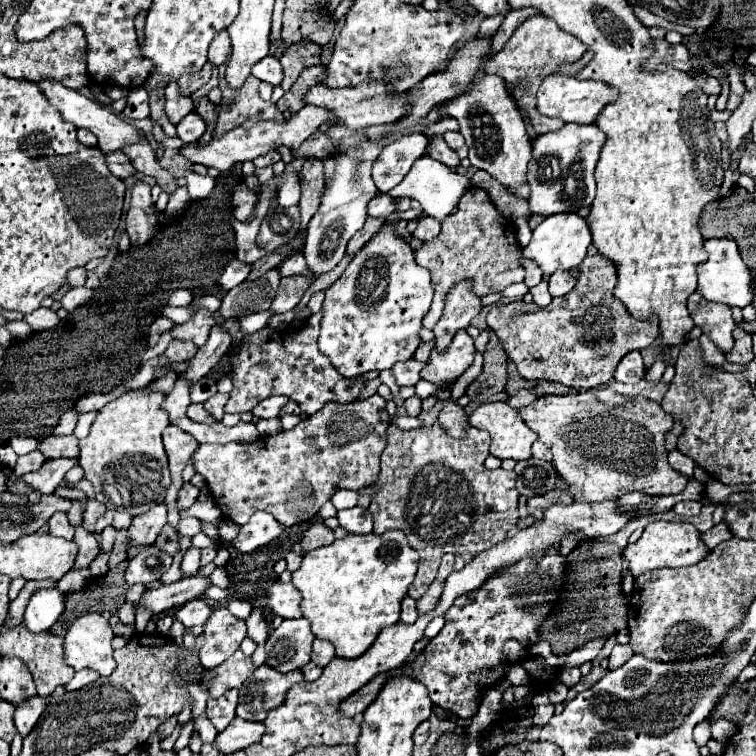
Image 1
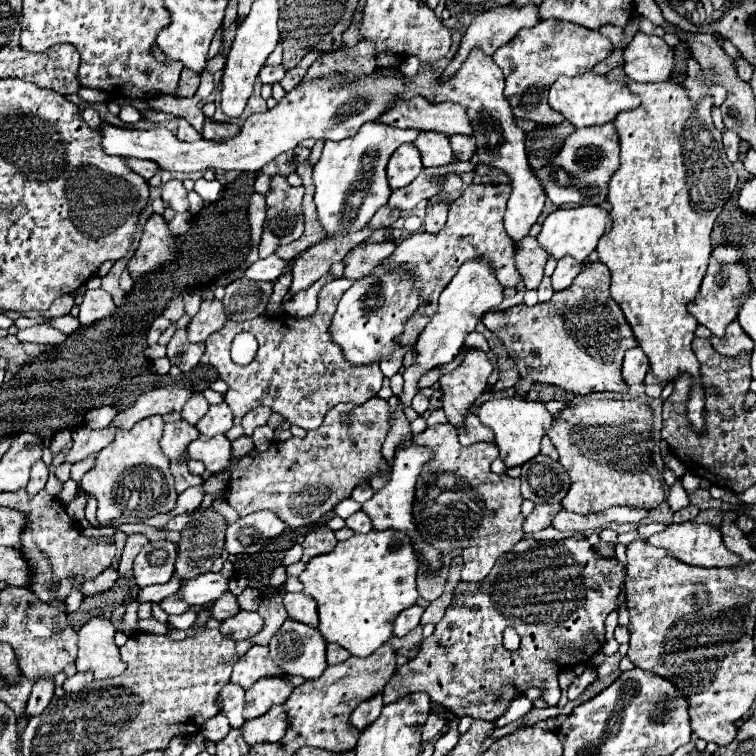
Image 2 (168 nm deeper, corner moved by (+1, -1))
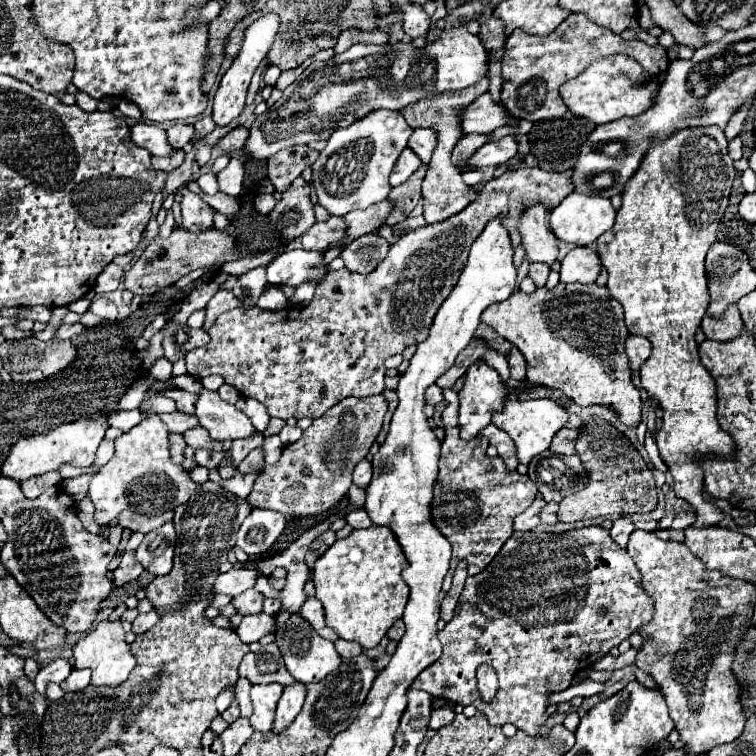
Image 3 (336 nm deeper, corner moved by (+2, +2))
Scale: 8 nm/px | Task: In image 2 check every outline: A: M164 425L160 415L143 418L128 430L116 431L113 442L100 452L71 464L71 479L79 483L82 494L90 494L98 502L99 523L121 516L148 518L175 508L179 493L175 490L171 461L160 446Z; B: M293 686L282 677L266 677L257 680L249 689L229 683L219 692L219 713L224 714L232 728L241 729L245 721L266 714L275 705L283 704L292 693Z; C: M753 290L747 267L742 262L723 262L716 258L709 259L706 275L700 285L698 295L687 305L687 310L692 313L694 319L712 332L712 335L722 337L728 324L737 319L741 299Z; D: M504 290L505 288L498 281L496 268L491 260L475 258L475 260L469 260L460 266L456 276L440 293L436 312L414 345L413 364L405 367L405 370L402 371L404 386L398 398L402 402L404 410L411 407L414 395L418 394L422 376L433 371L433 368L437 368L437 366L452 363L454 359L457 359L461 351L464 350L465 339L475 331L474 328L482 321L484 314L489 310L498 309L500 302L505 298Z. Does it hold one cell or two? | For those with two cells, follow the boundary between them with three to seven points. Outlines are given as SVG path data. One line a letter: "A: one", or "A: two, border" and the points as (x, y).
A: two, border (97, 453), (94, 465), (79, 482)
B: two, border (245, 689), (242, 711), (244, 721)
C: one
D: one

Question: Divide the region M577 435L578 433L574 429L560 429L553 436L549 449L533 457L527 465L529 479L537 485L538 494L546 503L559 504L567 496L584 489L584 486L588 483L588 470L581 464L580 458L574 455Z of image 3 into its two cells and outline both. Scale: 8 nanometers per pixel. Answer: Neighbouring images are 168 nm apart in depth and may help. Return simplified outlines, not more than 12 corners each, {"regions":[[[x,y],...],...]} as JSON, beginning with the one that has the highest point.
{"regions":[[[562,428],[553,436],[549,451],[570,456],[575,453],[578,433]],[[546,450],[527,467],[546,503],[559,504],[588,483],[574,454]]]}

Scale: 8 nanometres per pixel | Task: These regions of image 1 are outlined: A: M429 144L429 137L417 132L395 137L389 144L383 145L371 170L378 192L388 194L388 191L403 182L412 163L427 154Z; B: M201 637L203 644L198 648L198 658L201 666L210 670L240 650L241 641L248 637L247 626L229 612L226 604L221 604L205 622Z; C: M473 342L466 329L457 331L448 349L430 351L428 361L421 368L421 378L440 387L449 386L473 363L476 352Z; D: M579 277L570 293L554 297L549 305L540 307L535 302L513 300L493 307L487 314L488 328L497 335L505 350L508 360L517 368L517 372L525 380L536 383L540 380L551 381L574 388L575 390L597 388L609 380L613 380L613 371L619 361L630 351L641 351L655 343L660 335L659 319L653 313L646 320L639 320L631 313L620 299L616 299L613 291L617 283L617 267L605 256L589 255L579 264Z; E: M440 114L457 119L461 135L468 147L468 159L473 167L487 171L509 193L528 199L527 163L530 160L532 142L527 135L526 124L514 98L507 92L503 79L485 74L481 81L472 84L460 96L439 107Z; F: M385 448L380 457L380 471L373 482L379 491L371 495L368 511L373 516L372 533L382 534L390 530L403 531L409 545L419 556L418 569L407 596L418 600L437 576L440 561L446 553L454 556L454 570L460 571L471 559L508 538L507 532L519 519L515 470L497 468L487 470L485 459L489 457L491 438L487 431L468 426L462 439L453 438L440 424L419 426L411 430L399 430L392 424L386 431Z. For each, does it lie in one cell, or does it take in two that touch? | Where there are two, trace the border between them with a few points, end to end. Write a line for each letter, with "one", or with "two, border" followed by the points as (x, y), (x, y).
A: one
B: one
C: one
D: one
E: one
F: one

